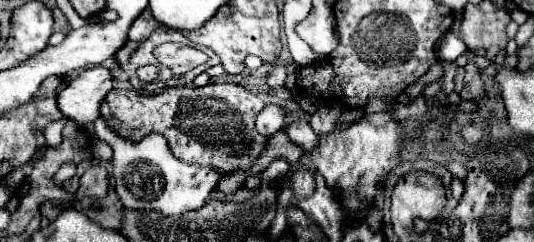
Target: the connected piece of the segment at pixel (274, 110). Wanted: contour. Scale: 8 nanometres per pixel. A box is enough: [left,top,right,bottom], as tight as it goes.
[257,105,289,137]

